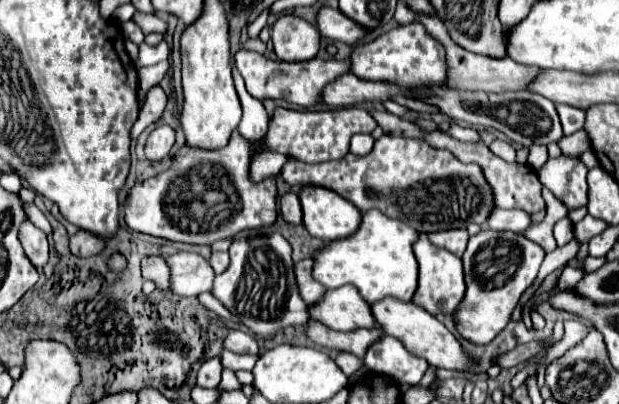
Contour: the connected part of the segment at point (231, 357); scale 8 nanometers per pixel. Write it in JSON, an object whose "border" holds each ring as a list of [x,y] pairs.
{"border":[[[232,351],[222,353],[222,365],[230,367],[234,371],[238,371],[238,369],[250,371],[254,367],[256,359],[258,359],[258,355],[248,355],[248,353],[232,353]]]}

